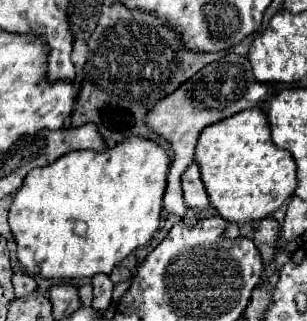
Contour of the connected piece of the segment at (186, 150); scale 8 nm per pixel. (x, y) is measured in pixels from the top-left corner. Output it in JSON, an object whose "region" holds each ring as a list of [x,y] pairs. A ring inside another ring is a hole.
{"region":[[[226,54],[218,62],[204,66],[204,70],[200,70],[200,74],[194,74],[188,82],[184,82],[184,86],[180,86],[172,94],[168,94],[168,98],[162,98],[160,102],[156,102],[156,106],[146,114],[144,120],[146,120],[148,128],[152,132],[156,132],[158,136],[162,136],[172,146],[172,152],[174,152],[170,174],[168,174],[168,184],[166,184],[166,192],[164,192],[164,210],[166,212],[184,216],[186,204],[182,198],[180,176],[194,162],[192,152],[194,152],[200,132],[206,126],[216,124],[228,116],[234,116],[240,110],[252,108],[254,104],[246,100],[246,90],[252,82],[256,82],[256,80],[254,80],[252,64],[248,62],[248,58],[240,56],[240,54]]]}

